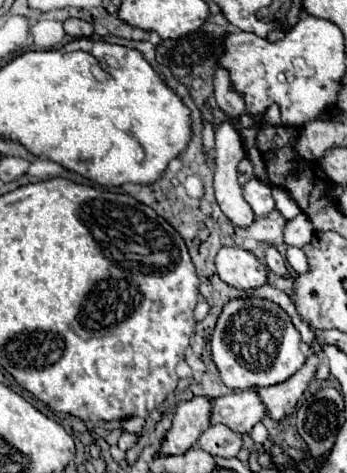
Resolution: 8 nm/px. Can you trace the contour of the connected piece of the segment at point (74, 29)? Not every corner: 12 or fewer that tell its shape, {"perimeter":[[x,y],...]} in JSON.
{"perimeter":[[68,19],[64,31],[76,39],[90,37],[94,25],[82,19]]}

